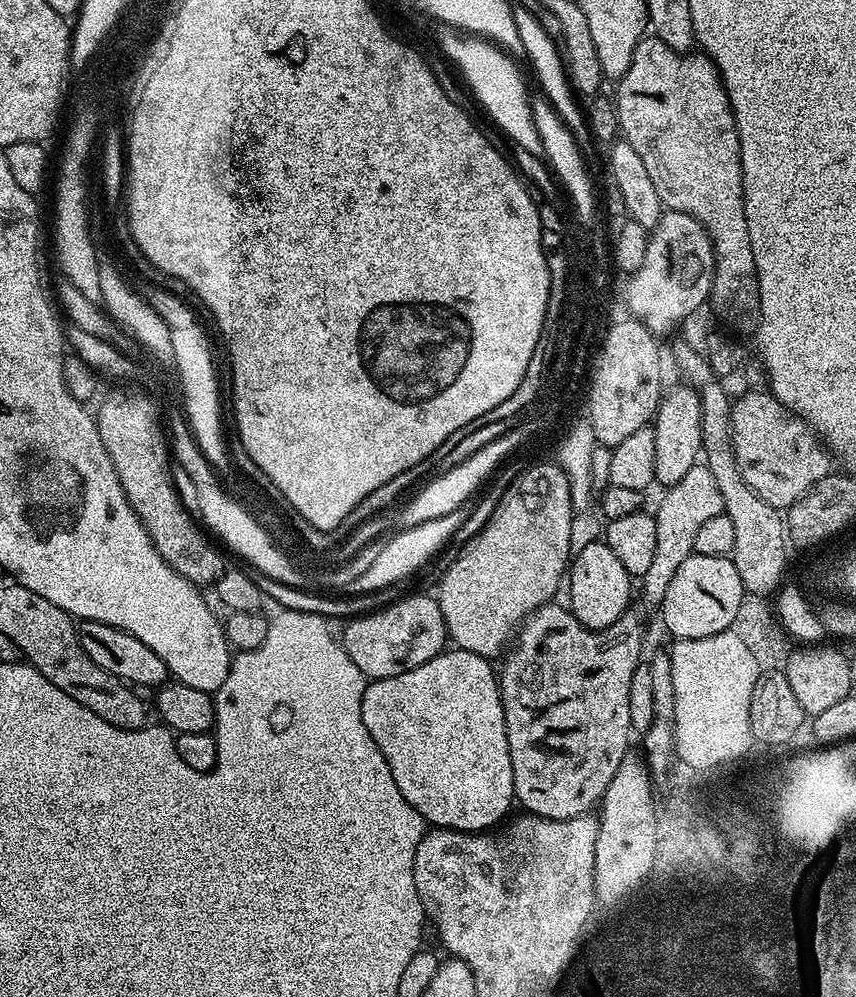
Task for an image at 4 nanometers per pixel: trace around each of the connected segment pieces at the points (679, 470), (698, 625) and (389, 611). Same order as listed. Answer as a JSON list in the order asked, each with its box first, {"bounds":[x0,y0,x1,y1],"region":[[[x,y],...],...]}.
[{"bounds":[654,386,704,489],"region":[[[679,386],[673,392],[665,391],[660,397],[660,407],[656,409],[654,425],[654,470],[655,483],[664,484],[670,489],[701,459],[704,443],[702,442],[702,406],[698,394],[690,387]]]},{"bounds":[658,554,745,640],"region":[[[693,554],[686,558],[686,562],[682,562],[682,566],[678,566],[658,612],[664,615],[669,637],[678,640],[710,638],[710,634],[731,629],[745,595],[742,578],[738,578],[738,570],[732,559],[727,556]]]},{"bounds":[342,595,448,681],"region":[[[405,595],[396,604],[368,616],[355,616],[343,626],[342,643],[346,654],[350,654],[350,662],[354,662],[369,681],[394,678],[394,674],[406,674],[406,670],[430,662],[430,658],[445,651],[448,640],[440,601],[428,596]]]}]

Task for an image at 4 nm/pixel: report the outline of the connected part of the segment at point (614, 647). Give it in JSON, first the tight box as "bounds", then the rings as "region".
{"bounds":[500,602,644,820],"region":[[[549,602],[542,605],[537,612],[531,612],[520,625],[515,637],[512,652],[512,680],[500,680],[500,697],[504,707],[506,722],[506,742],[510,746],[510,766],[514,770],[515,799],[521,804],[525,813],[540,816],[543,820],[569,820],[579,816],[587,816],[599,805],[606,794],[606,786],[618,774],[618,766],[624,756],[629,755],[628,739],[634,736],[630,722],[630,678],[634,678],[634,670],[642,663],[640,647],[644,644],[644,616],[635,610],[621,614],[618,622],[608,628],[587,628],[574,618],[574,614],[563,603]]]}

